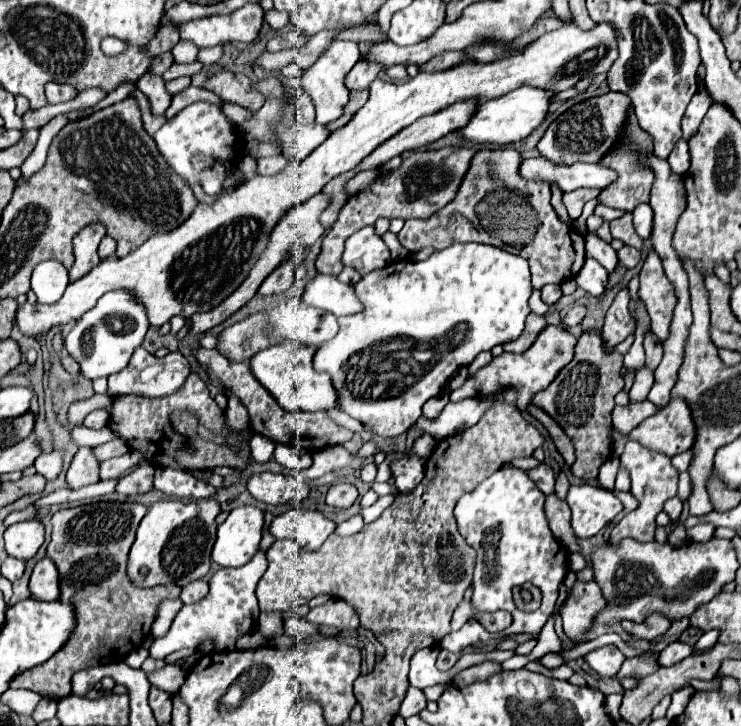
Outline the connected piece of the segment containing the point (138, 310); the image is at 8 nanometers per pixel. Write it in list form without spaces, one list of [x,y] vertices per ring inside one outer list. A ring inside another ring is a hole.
[[[109,292],[95,304],[95,308],[87,310],[77,320],[73,330],[65,336],[65,348],[69,356],[77,360],[83,378],[107,378],[115,372],[121,372],[129,364],[129,358],[133,356],[135,348],[141,346],[147,328],[149,322],[143,312],[143,306],[131,294]]]

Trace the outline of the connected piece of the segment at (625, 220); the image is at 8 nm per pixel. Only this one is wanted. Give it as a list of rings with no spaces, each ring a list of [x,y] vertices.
[[[629,212],[625,216],[621,216],[621,218],[617,218],[617,220],[611,222],[611,234],[613,234],[613,238],[619,238],[623,244],[633,246],[639,252],[643,252],[643,248],[645,248],[645,242],[637,236],[637,232],[633,228]]]

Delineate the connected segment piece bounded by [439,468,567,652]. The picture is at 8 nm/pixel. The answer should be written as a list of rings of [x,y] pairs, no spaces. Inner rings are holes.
[[[503,468],[483,480],[473,492],[467,492],[459,498],[455,504],[455,520],[459,526],[461,536],[467,540],[471,548],[477,552],[477,566],[473,576],[473,606],[479,612],[497,612],[507,610],[513,616],[513,622],[507,630],[499,634],[487,632],[479,622],[469,620],[461,630],[449,632],[441,640],[441,648],[447,652],[461,652],[467,646],[505,638],[509,634],[539,634],[545,626],[547,618],[551,616],[555,602],[557,602],[557,590],[563,582],[567,570],[567,552],[563,546],[553,538],[545,512],[545,494],[539,492],[539,488],[531,482],[525,470],[519,468]],[[531,582],[535,584],[541,594],[541,606],[535,612],[521,612],[515,608],[511,598],[511,588]]]

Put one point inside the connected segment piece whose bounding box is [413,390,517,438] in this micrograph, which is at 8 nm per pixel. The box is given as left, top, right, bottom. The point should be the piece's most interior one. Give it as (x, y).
(457, 416)

